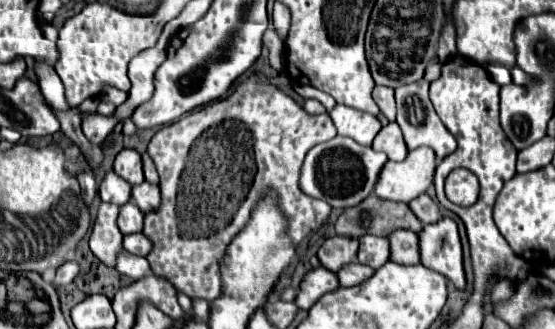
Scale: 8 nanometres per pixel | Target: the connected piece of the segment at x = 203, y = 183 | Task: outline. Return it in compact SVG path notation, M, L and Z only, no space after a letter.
M254 75L240 83L224 101L208 103L206 107L184 115L180 121L162 127L148 143L148 155L160 175L162 205L158 211L146 213L142 229L142 233L154 243L154 249L148 255L152 273L170 279L176 289L186 293L190 299L218 299L222 295L220 261L228 243L242 231L242 227L246 227L252 211L270 191L276 193L276 205L288 221L286 233L296 247L306 235L314 233L332 211L326 201L308 197L298 187L298 175L306 153L316 143L330 141L332 137L336 137L336 127L328 113L308 115L284 91L270 87L266 83L266 75Z

